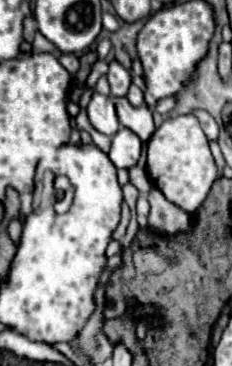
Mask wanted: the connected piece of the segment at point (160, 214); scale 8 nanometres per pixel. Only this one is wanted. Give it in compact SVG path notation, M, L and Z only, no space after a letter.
M156 186L148 194L148 202L150 202L148 226L154 234L176 236L180 232L190 230L190 216L172 202L168 202Z

